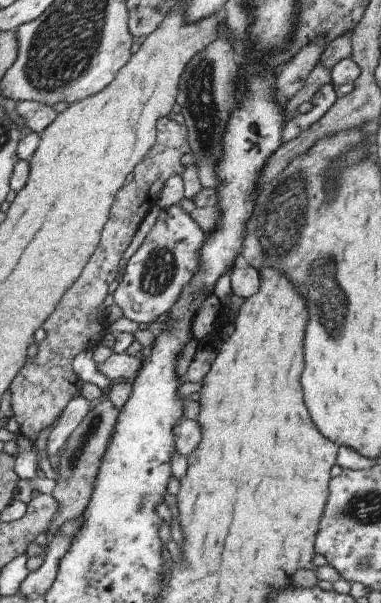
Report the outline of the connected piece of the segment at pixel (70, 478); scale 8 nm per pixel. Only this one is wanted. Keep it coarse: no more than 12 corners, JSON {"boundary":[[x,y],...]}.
{"boundary":[[92,403],[55,460],[57,511],[46,530],[81,516],[119,410]]}

